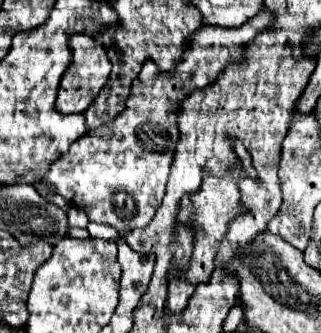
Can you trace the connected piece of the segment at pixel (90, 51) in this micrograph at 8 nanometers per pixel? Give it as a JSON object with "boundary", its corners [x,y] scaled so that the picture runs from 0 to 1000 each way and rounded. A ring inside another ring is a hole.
{"boundary":[[[227,105],[215,117],[215,141],[227,159],[221,201],[209,201],[209,213],[190,231],[184,291],[178,291],[171,315],[190,339],[259,339],[290,309],[296,285],[308,285],[308,273],[333,249],[340,219],[346,219],[346,189],[340,189],[321,141],[277,105]]]}

